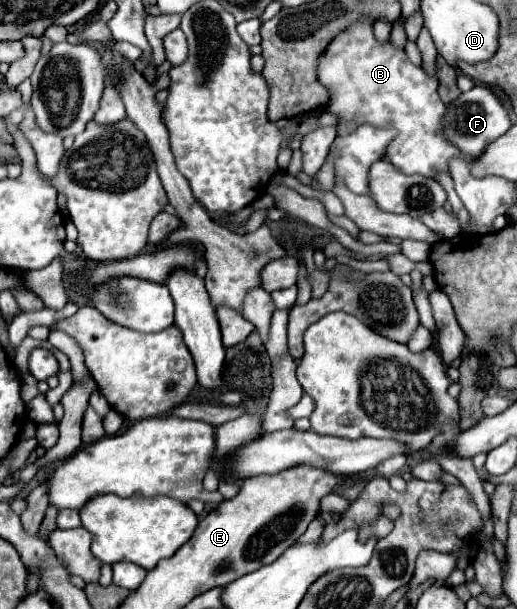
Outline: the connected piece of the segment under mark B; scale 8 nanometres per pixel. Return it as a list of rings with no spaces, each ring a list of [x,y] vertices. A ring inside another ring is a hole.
[[[361,21],[333,39],[319,59],[319,79],[331,89],[327,111],[337,113],[341,121],[355,121],[357,125],[373,123],[399,131],[385,159],[407,175],[421,173],[435,177],[437,171],[447,171],[451,157],[457,157],[457,151],[445,143],[441,131],[441,119],[447,109],[437,95],[437,79],[429,79],[421,67],[413,65],[403,49],[395,49],[391,43],[381,45],[373,37],[369,21]]]

